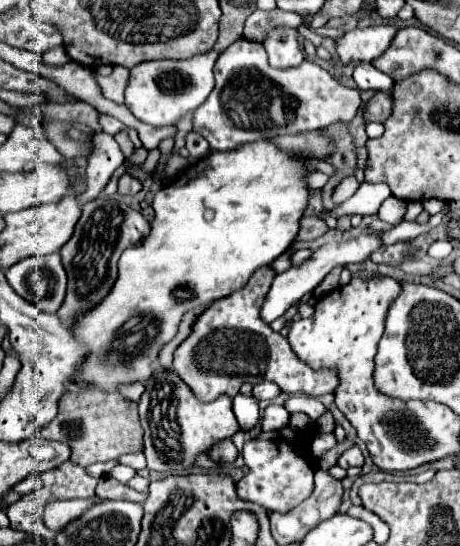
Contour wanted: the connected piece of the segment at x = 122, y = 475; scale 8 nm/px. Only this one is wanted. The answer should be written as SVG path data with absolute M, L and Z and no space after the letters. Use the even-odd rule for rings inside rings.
M116 464L116 466L110 470L110 476L126 484L126 482L128 482L128 478L134 478L134 476L136 476L136 470L134 470L134 468L130 468L130 466Z

